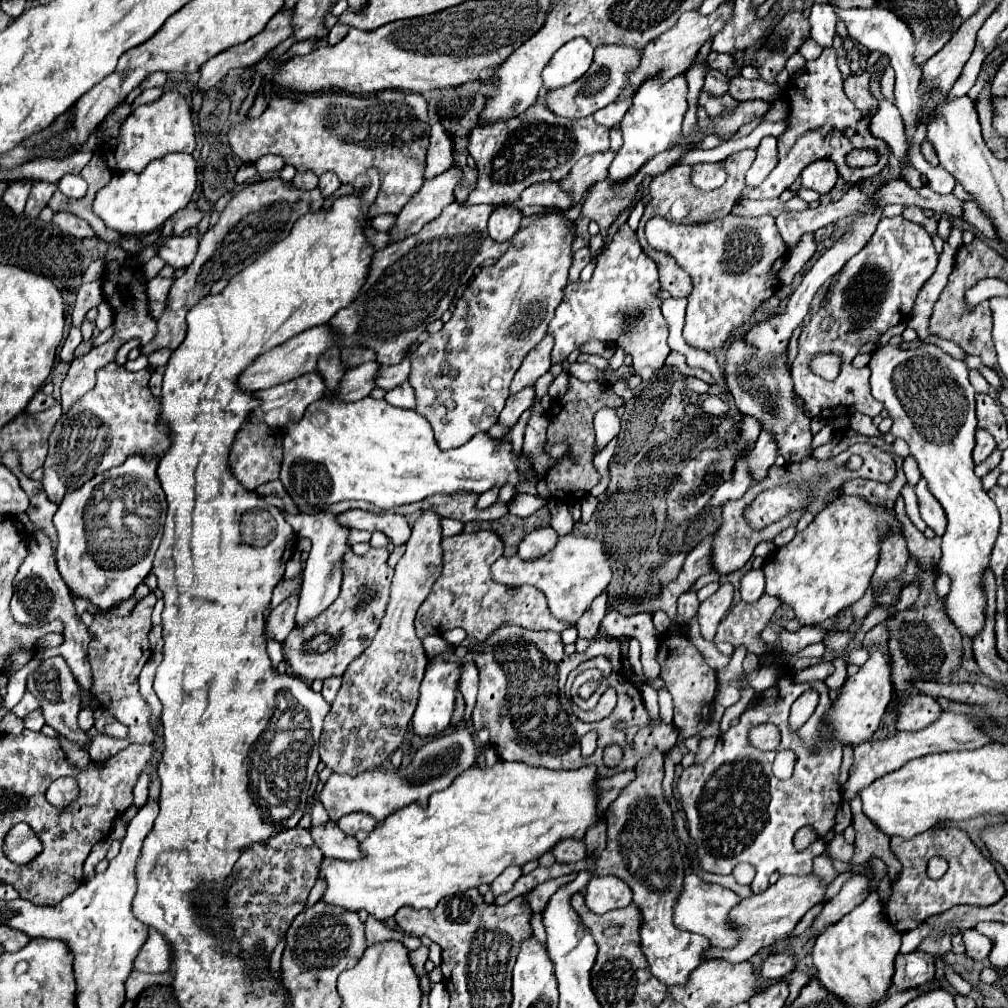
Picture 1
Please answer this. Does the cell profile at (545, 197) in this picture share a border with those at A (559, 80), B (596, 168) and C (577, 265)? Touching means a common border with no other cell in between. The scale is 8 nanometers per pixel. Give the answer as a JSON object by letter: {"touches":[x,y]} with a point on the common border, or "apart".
{"A":"apart","B":{"touches":[567,192]},"C":"apart"}

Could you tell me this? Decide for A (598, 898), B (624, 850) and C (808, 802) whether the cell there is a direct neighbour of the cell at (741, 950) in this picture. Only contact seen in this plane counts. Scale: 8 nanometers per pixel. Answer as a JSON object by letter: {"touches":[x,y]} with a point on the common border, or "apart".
{"A":"apart","B":{"touches":[704,952]},"C":{"touches":[796,875]}}

